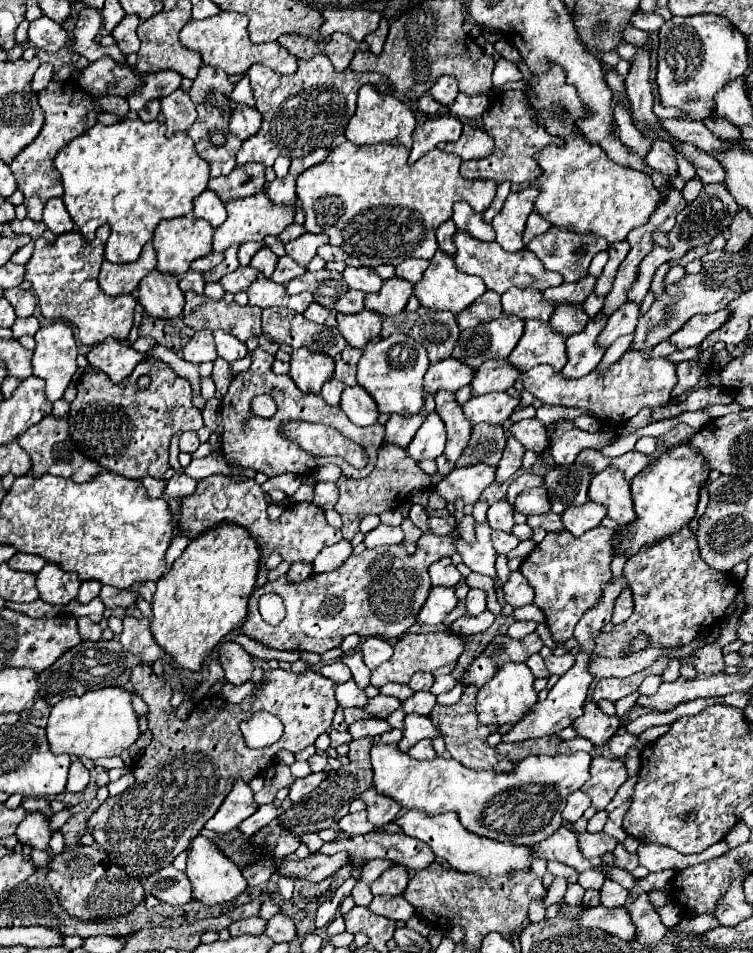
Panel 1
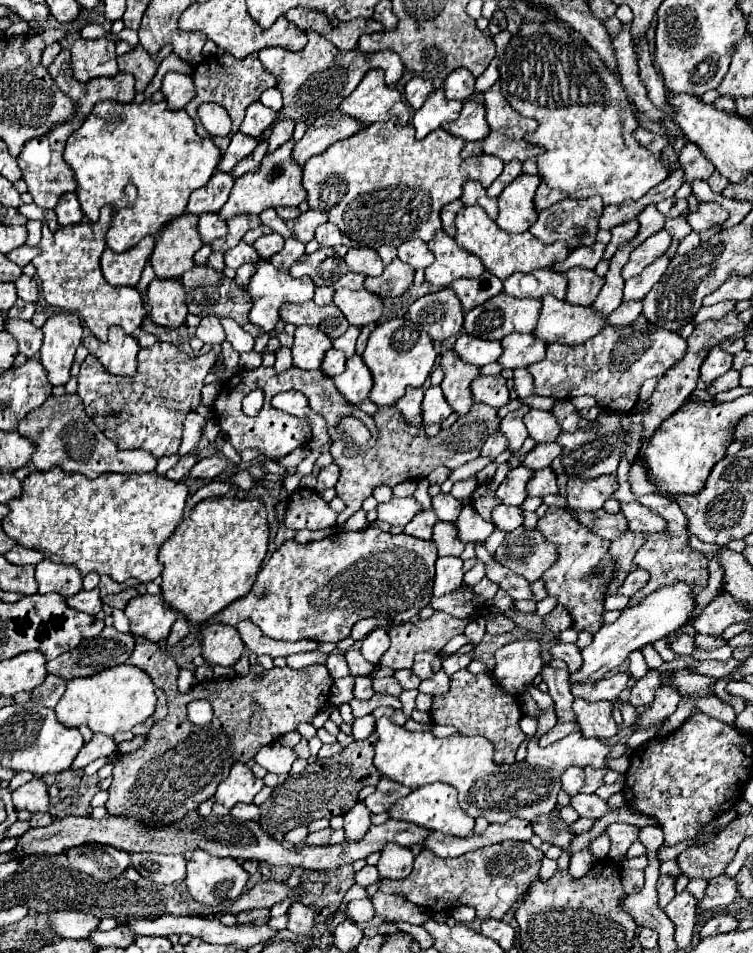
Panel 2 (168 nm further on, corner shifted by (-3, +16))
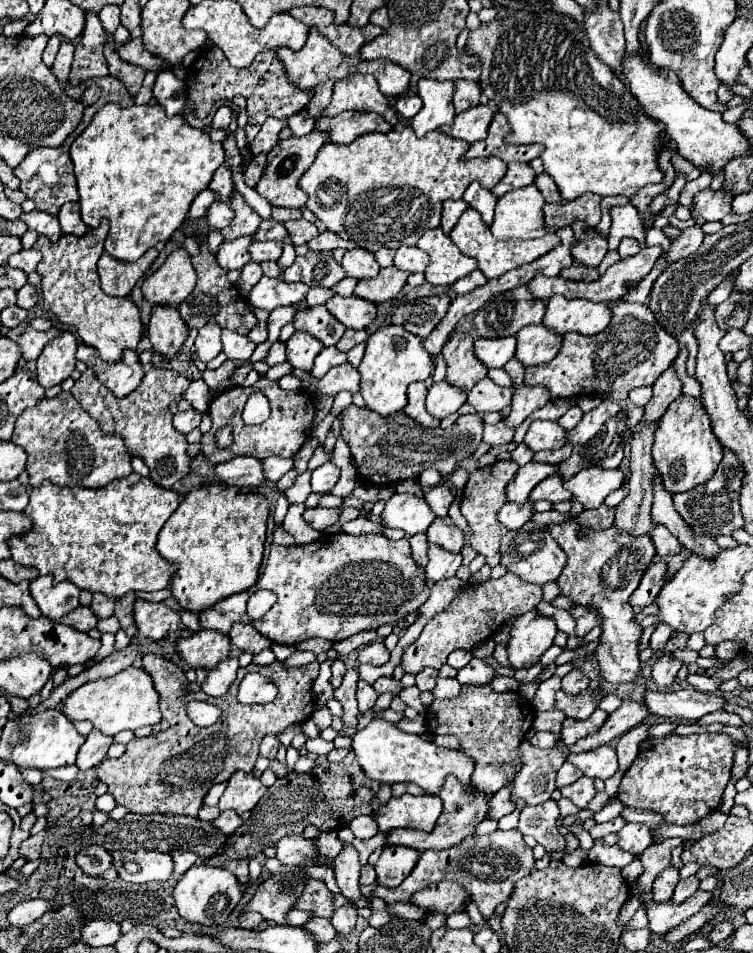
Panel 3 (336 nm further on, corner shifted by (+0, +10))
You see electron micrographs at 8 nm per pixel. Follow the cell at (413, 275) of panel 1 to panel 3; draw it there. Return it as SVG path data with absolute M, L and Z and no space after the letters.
M401 246L395 254L395 266L405 272L423 272L427 266L427 254L415 246Z

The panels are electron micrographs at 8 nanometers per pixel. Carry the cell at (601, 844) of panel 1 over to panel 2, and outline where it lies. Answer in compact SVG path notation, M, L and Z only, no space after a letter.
M616 822L616 824L610 824L604 834L608 834L612 842L608 856L616 860L624 860L626 850L632 846L632 842L638 840L638 826Z

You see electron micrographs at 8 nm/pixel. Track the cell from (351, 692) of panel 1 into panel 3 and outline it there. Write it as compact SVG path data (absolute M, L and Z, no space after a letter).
M359 680L359 688L357 688L357 700L359 700L359 710L361 710L361 712L371 710L371 708L375 706L377 696L379 696L379 694L373 690L373 686L371 686L371 684L367 684L367 682Z

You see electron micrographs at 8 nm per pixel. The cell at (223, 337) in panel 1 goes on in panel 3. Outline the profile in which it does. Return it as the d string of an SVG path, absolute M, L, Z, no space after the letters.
M223 330L223 352L229 360L249 360L255 350L255 344L237 332Z

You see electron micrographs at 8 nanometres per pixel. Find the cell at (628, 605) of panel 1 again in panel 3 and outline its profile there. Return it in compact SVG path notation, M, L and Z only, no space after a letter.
M653 562L647 570L647 574L643 576L643 582L639 584L639 588L631 594L629 604L631 606L649 606L653 604L653 600L657 598L657 594L661 592L661 588L667 584L667 564L665 562Z

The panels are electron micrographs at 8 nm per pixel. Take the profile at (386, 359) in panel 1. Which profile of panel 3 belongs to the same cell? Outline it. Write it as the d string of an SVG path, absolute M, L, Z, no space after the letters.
M385 326L367 338L367 350L357 370L361 374L361 394L367 408L387 416L407 406L407 386L417 380L427 380L433 372L433 360L417 336L407 334L401 326Z

